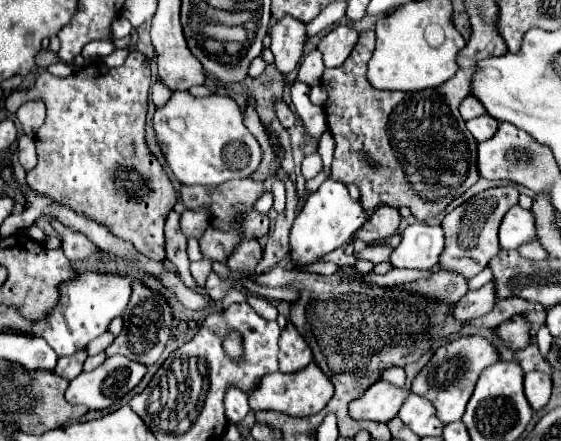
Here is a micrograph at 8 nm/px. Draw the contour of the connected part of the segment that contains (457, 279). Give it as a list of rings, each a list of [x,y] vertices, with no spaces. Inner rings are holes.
[[[435,270],[429,280],[417,280],[401,288],[415,294],[425,294],[429,298],[437,298],[443,302],[457,302],[461,300],[461,296],[469,292],[467,280],[463,276],[457,276],[455,272],[445,272],[445,270]]]

